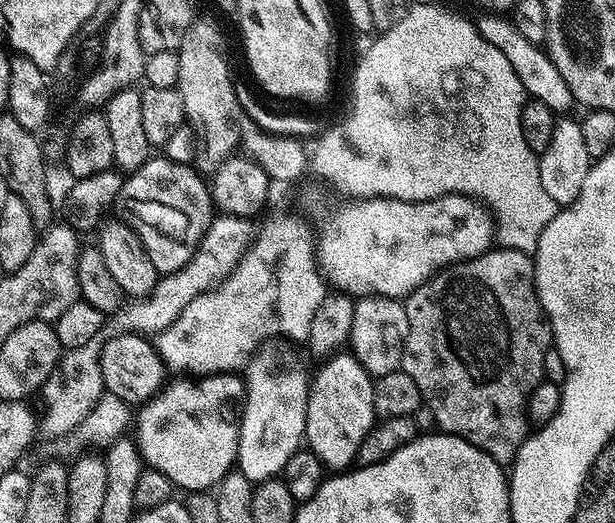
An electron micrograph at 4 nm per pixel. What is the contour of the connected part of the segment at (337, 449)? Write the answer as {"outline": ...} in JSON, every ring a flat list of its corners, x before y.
{"outline":[[333,353,311,376,306,401,307,450,315,453,328,469,348,469,357,462,359,447,378,416,374,409,373,376,351,353]]}

